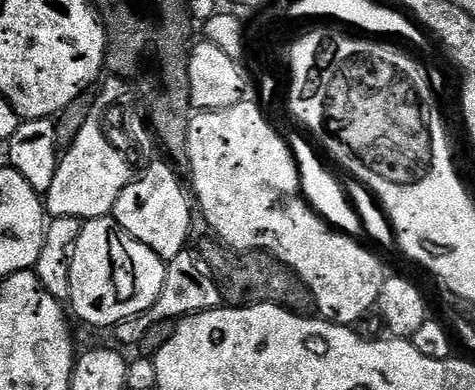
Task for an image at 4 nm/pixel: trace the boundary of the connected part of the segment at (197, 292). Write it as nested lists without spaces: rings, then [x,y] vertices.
[[[183,251],[180,255],[166,261],[164,287],[160,291],[160,299],[156,299],[156,303],[150,310],[113,326],[112,333],[114,333],[115,339],[119,341],[119,343],[117,342],[119,346],[136,344],[153,325],[160,324],[165,317],[182,319],[187,315],[197,315],[208,309],[217,309],[223,304],[222,290],[218,288],[214,276],[204,268],[201,260],[193,252],[191,253],[190,251]]]

